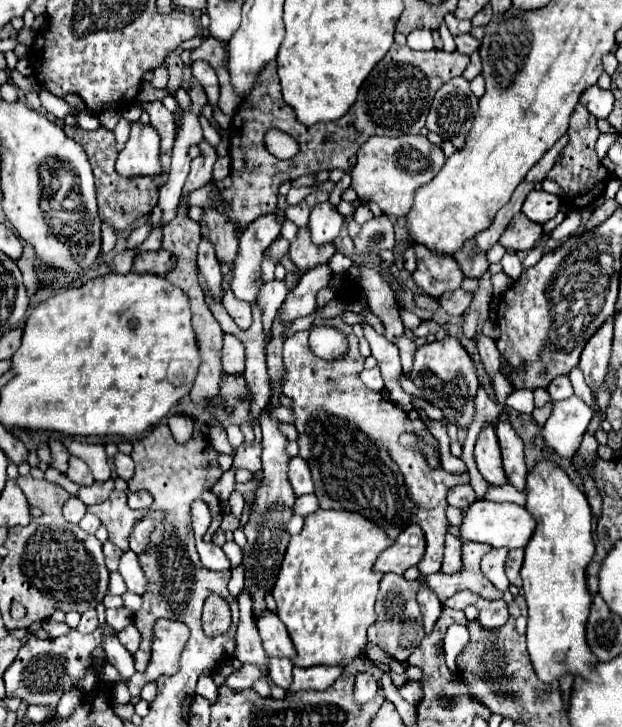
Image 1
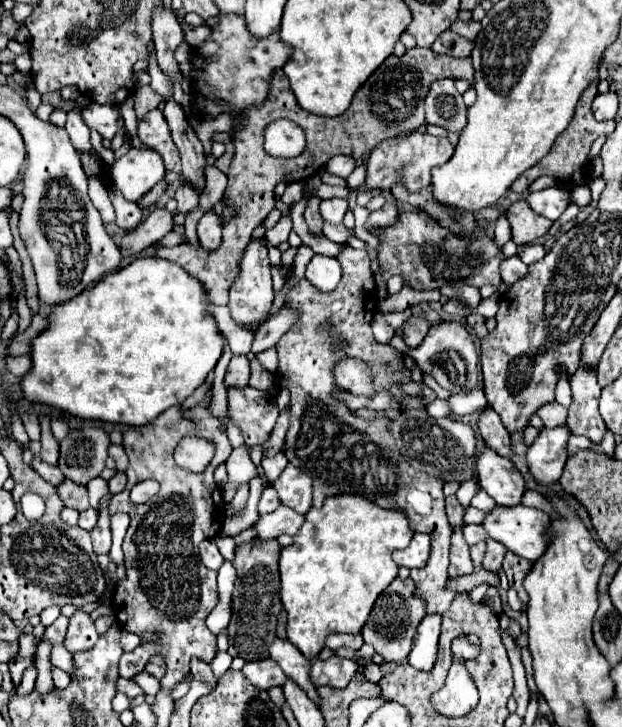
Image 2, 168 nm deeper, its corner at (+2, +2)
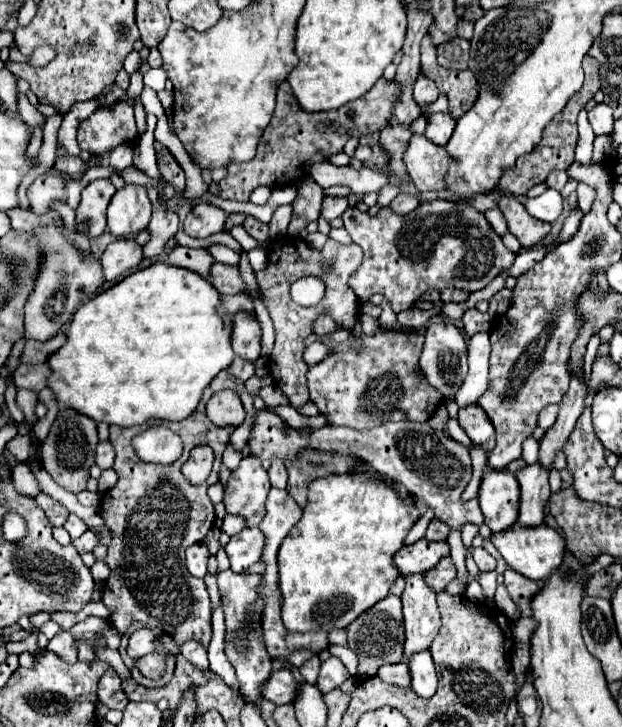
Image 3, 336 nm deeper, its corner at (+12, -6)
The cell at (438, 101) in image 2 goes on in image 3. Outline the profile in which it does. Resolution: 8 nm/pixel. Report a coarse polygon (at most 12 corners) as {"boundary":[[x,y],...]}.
{"boundary":[[422,72],[414,82],[414,98],[418,106],[438,98],[436,84]]}

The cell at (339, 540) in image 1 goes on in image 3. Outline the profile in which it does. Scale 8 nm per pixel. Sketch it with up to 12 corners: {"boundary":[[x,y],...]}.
{"boundary":[[314,480],[278,552],[286,628],[346,628],[400,576],[414,496]]}

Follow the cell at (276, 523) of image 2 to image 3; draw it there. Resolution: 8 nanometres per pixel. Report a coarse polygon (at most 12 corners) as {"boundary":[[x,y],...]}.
{"boundary":[[258,528],[232,536],[226,554],[232,572],[260,560],[264,536]]}

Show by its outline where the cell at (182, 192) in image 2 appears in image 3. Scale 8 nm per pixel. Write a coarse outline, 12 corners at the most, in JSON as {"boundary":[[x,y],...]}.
{"boundary":[[148,194],[154,214],[144,258],[164,252],[178,232],[176,212],[166,212],[156,194]]}

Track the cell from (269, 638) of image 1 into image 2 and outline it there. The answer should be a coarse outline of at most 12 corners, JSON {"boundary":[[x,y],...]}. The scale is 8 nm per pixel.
{"boundary":[[276,638],[270,658],[278,662],[316,704],[310,662],[284,638]]}

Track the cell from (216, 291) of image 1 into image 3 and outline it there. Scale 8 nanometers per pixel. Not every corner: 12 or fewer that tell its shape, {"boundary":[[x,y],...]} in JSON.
{"boundary":[[198,204],[186,216],[184,232],[208,238],[222,232],[228,214]]}

